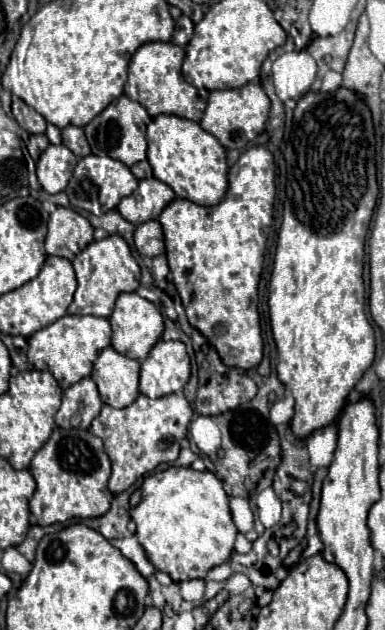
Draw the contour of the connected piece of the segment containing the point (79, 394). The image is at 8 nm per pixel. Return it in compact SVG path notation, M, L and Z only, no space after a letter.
M82 378L70 386L62 396L62 406L56 412L56 424L60 428L90 428L92 418L98 416L102 398L92 378Z

